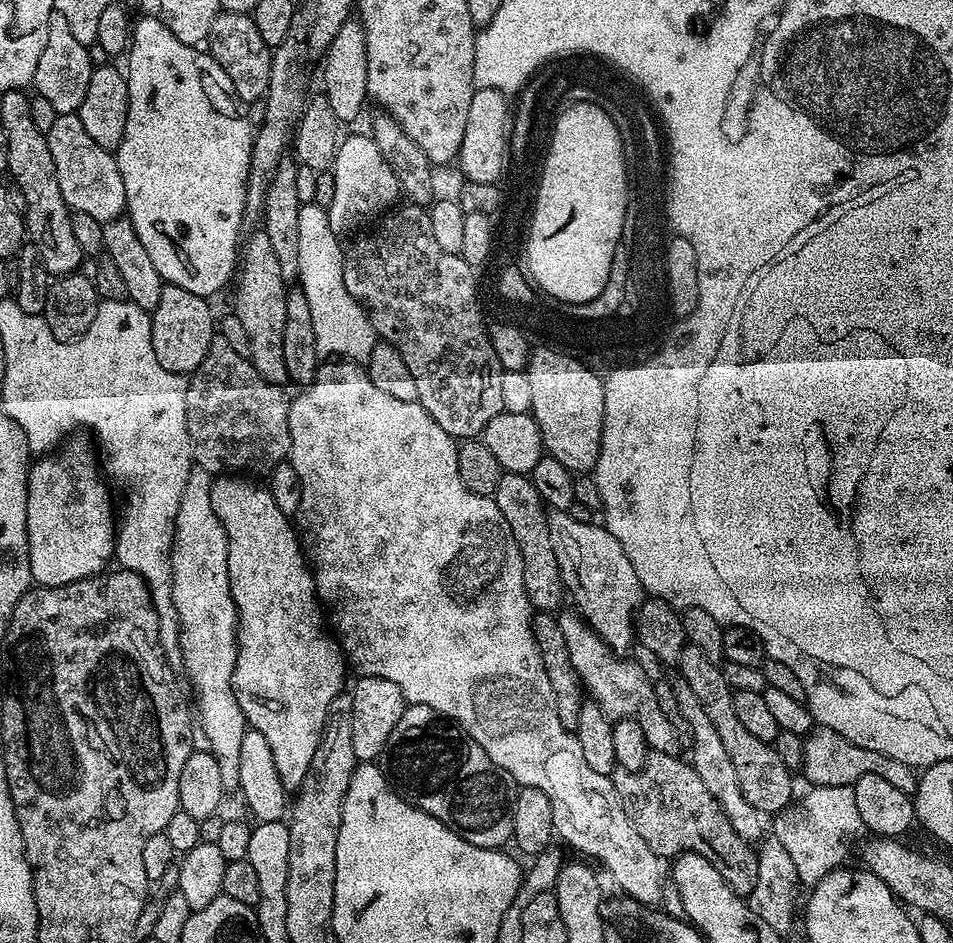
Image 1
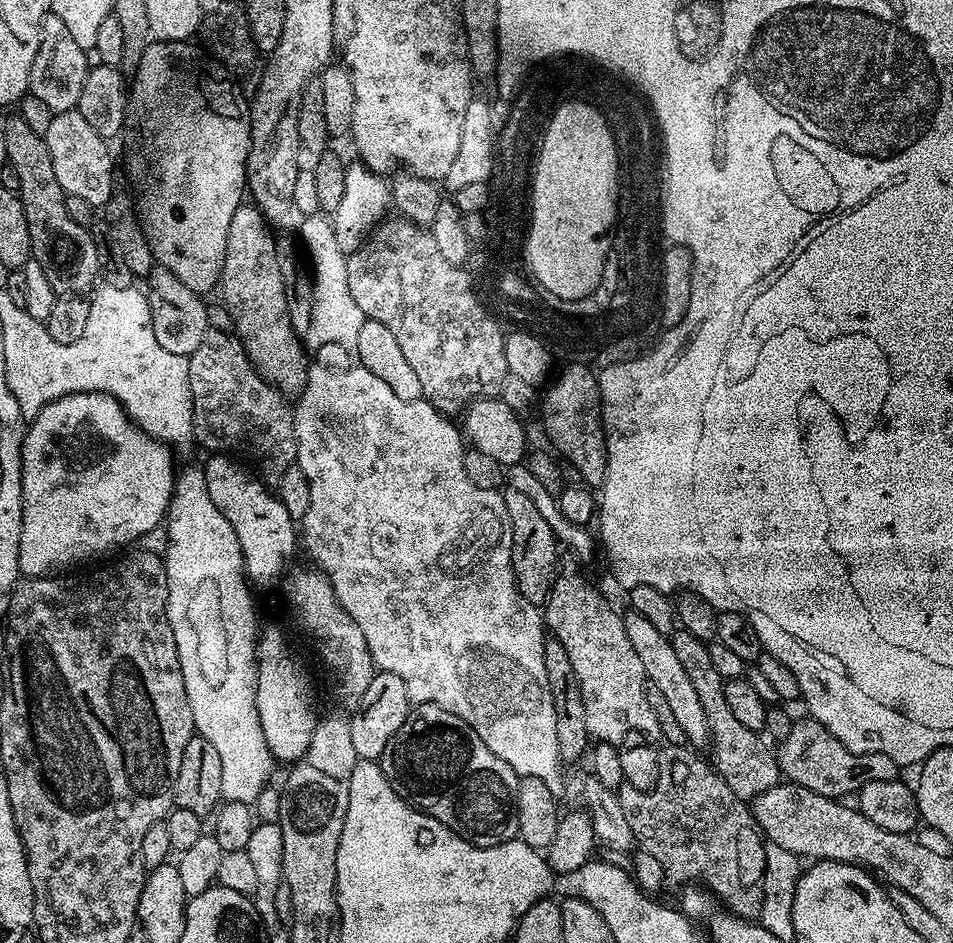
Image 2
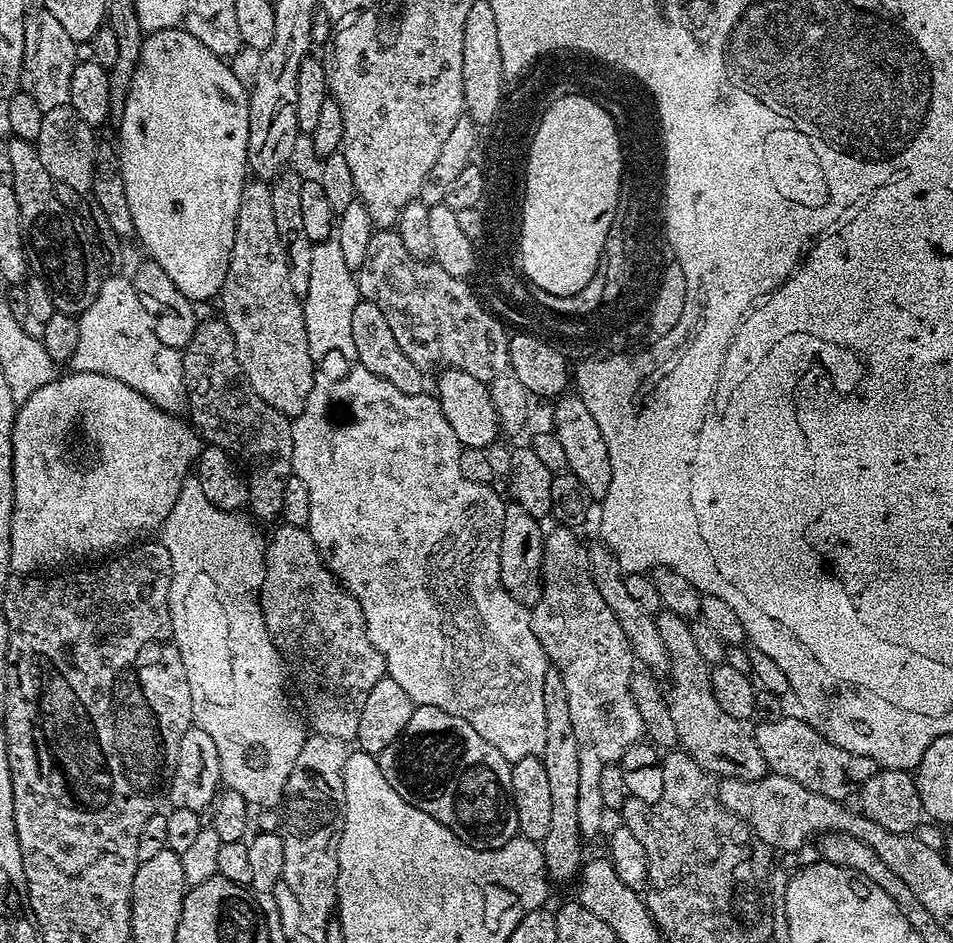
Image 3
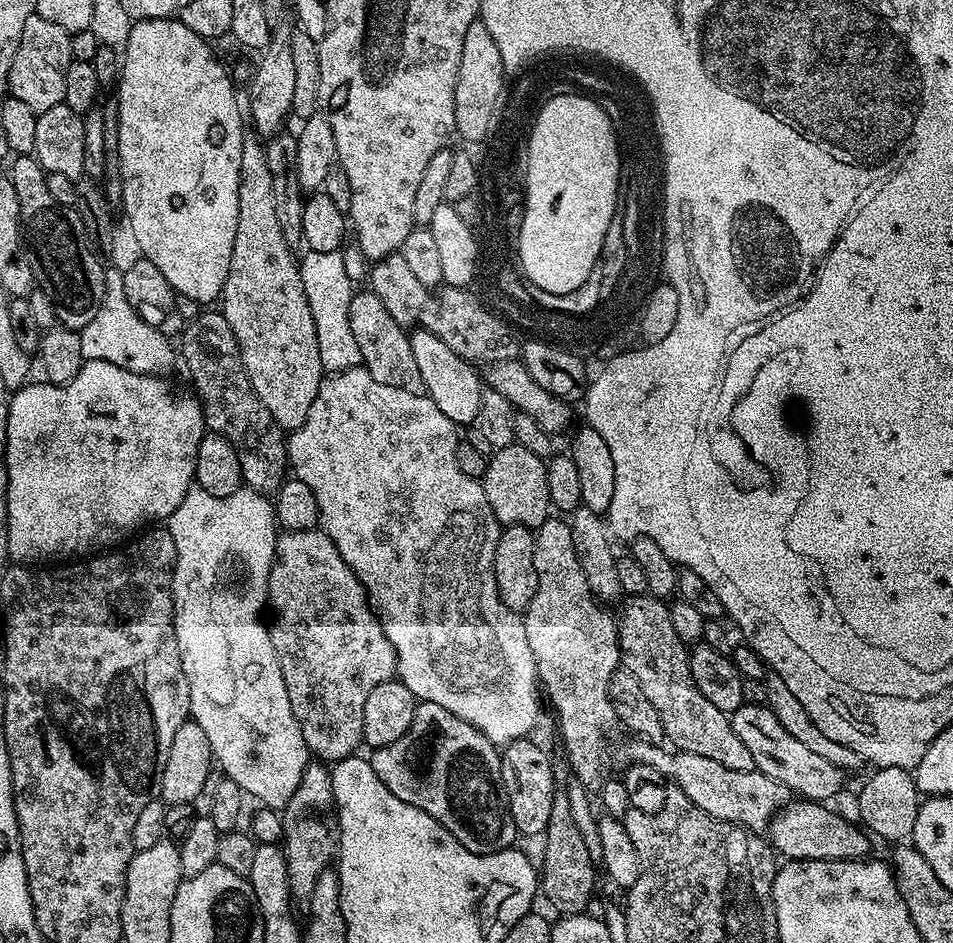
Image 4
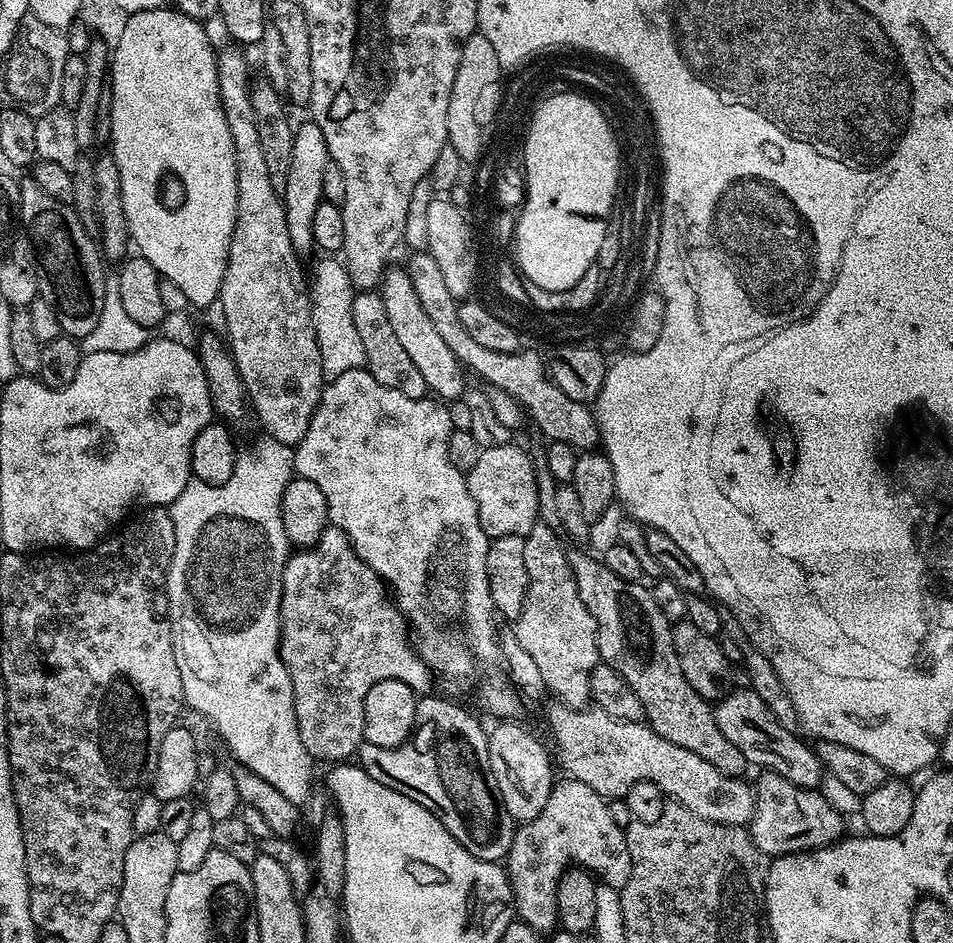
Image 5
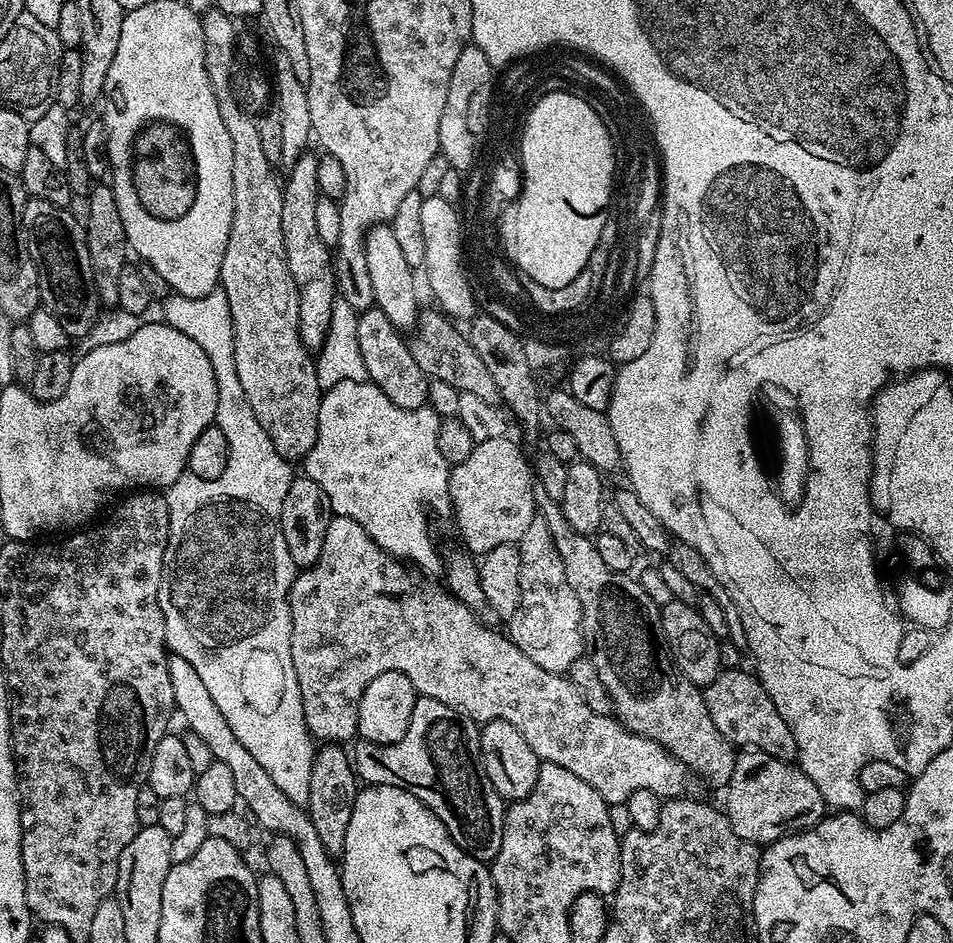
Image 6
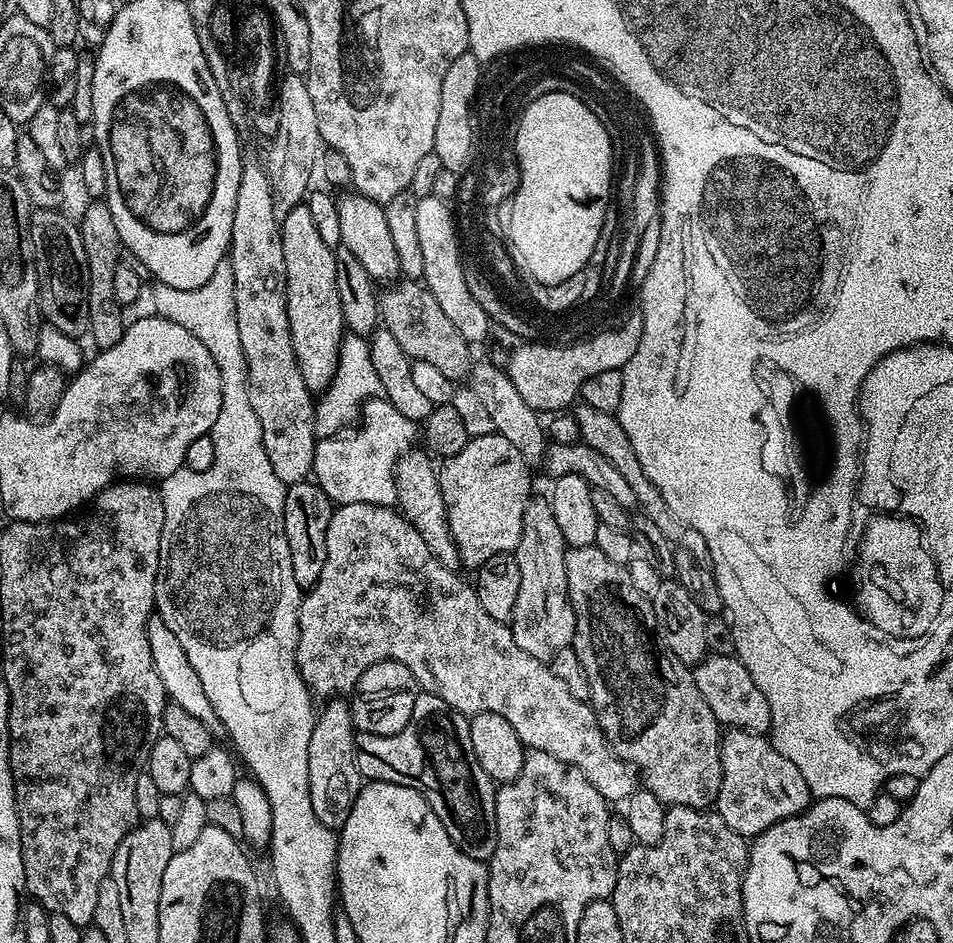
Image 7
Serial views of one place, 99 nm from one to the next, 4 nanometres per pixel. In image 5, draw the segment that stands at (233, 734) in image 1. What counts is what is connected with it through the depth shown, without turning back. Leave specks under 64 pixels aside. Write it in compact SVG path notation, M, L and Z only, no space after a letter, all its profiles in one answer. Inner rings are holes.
M260 434L252 444L249 452L241 451L236 458L236 469L225 484L207 484L195 478L188 481L186 490L178 494L176 501L170 506L174 522L174 554L170 558L168 577L164 583L164 593L168 596L168 621L172 623L172 645L174 646L174 662L178 662L178 674L182 674L184 699L187 707L201 712L216 727L218 735L224 739L226 747L232 751L235 763L242 768L249 768L258 778L270 782L274 790L285 798L290 798L297 806L304 806L308 795L312 792L312 756L302 746L302 734L298 734L298 718L294 714L294 690L290 682L290 674L280 657L280 603L282 602L282 574L284 564L290 555L290 545L286 538L286 530L282 526L282 494L288 483L294 479L291 447L278 442L274 437Z

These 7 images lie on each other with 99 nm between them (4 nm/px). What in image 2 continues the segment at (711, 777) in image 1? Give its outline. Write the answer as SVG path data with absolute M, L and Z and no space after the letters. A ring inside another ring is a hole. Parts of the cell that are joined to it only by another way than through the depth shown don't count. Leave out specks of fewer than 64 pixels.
M631 610L625 611L622 616L626 638L630 638L630 646L634 646L634 654L638 654L642 662L642 670L648 684L658 686L659 692L666 698L666 703L674 714L678 726L682 726L682 734L685 741L693 749L704 750L709 747L712 731L706 718L706 712L702 710L702 701L698 699L698 693L694 691L694 682L690 682L690 674L686 674L686 666L682 666L682 658L674 654L669 633L657 630L642 614Z

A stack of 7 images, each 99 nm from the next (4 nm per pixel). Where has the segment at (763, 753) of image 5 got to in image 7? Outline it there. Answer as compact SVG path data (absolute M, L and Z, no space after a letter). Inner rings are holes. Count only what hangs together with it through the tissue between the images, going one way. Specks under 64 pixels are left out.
M713 651L704 657L699 664L691 669L694 682L706 698L706 706L710 706L710 711L714 718L725 729L737 728L747 732L764 734L772 727L770 718L770 702L766 702L766 694L754 686L754 678L750 678L750 670L742 666L742 662L735 656L724 652Z

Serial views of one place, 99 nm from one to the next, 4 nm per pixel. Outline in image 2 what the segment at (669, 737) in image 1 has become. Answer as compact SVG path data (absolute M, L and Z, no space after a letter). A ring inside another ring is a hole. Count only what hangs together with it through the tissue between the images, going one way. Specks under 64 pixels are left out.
M561 567L552 584L552 593L547 604L543 605L542 615L547 631L558 642L562 642L562 650L566 650L570 658L570 666L574 666L574 674L578 678L578 686L582 694L582 706L586 714L586 730L593 741L602 744L619 745L625 739L624 724L632 732L641 732L641 737L656 742L661 739L658 718L654 710L650 710L650 702L646 698L648 684L642 670L642 662L638 654L634 654L634 646L630 646L630 638L626 638L626 630L621 613L612 612L608 600L579 572L576 568Z

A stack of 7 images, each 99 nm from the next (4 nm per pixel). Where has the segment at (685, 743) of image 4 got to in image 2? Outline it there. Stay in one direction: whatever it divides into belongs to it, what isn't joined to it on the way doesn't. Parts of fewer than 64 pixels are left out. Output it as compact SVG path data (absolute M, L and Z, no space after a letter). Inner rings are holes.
M677 630L670 636L672 645L674 646L674 654L678 654L678 658L682 658L682 666L686 666L686 674L690 674L690 682L694 682L694 691L698 693L698 699L702 701L702 710L706 712L706 718L710 724L712 738L710 741L710 763L716 772L724 779L726 786L730 786L730 790L734 790L734 794L738 794L738 798L745 802L755 800L758 794L762 794L766 790L770 790L775 784L781 783L782 773L780 763L776 760L776 753L770 747L764 745L765 737L761 733L754 730L746 730L746 726L742 726L742 722L738 722L738 718L734 718L730 706L726 706L726 690L724 689L726 681L718 674L718 670L714 670L714 661L710 659L708 653L708 644L705 641L694 638L694 634Z

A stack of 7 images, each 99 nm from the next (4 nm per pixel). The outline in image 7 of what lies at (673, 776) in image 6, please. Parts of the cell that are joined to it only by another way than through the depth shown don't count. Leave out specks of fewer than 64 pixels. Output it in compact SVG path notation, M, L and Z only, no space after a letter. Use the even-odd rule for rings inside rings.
M362 502L333 507L330 526L326 526L326 562L322 566L322 574L318 574L318 582L314 582L312 587L303 593L298 610L296 665L300 671L302 682L307 686L309 692L312 693L313 697L320 699L321 696L321 701L328 702L341 694L351 693L355 689L358 678L362 678L362 674L366 674L366 670L370 670L370 666L374 666L374 662L382 662L383 660L402 662L402 666L406 666L406 670L410 670L410 674L414 674L417 685L423 691L442 698L442 702L446 702L446 706L458 710L469 718L487 712L502 714L502 718L506 718L506 722L510 722L510 726L514 726L514 734L518 734L525 749L542 750L546 754L554 754L554 758L558 758L570 766L578 766L578 770L582 770L582 774L586 774L590 786L594 786L594 790L598 790L598 794L602 794L604 800L609 802L627 800L628 795L635 792L638 787L637 769L622 758L618 758L618 754L610 747L608 740L598 726L596 711L592 708L591 703L574 698L574 694L570 694L570 690L566 690L566 685L552 673L551 667L545 661L526 654L526 650L522 650L522 646L518 646L518 642L514 642L511 627L505 621L490 618L490 614L486 614L486 610L482 610L482 602L478 602L475 587L469 581L467 584L458 575L460 574L457 571L442 566L442 562L438 562L438 558L434 558L434 554L430 554L430 546L426 546L426 542L422 542L422 534L418 534L418 530L414 530L414 526L410 526L410 522L406 517L400 515L395 507L383 504L363 504Z

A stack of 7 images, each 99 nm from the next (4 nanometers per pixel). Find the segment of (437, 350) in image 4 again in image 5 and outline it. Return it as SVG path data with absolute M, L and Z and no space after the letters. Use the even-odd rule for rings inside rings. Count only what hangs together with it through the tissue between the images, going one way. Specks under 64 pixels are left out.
M386 267L378 291L382 302L386 302L386 315L390 317L390 326L400 339L402 347L406 349L406 355L413 360L414 366L418 366L422 378L426 378L429 393L435 394L444 402L461 399L466 391L465 369L460 361L454 358L450 346L446 346L445 340L438 335L435 326L430 323L426 310L422 310L422 302L418 302L418 294L414 294L414 286L410 283L407 267Z

